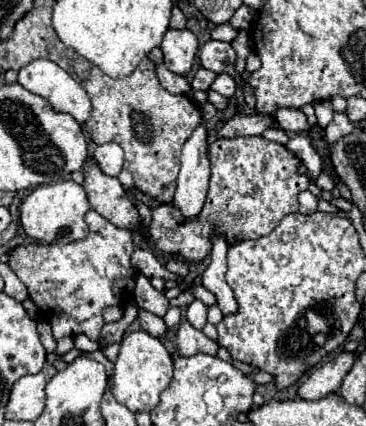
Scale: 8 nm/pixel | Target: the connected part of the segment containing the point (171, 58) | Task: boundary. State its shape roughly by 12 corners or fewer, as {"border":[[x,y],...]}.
{"border":[[167,30],[161,42],[165,66],[187,76],[197,54],[189,30]]}

